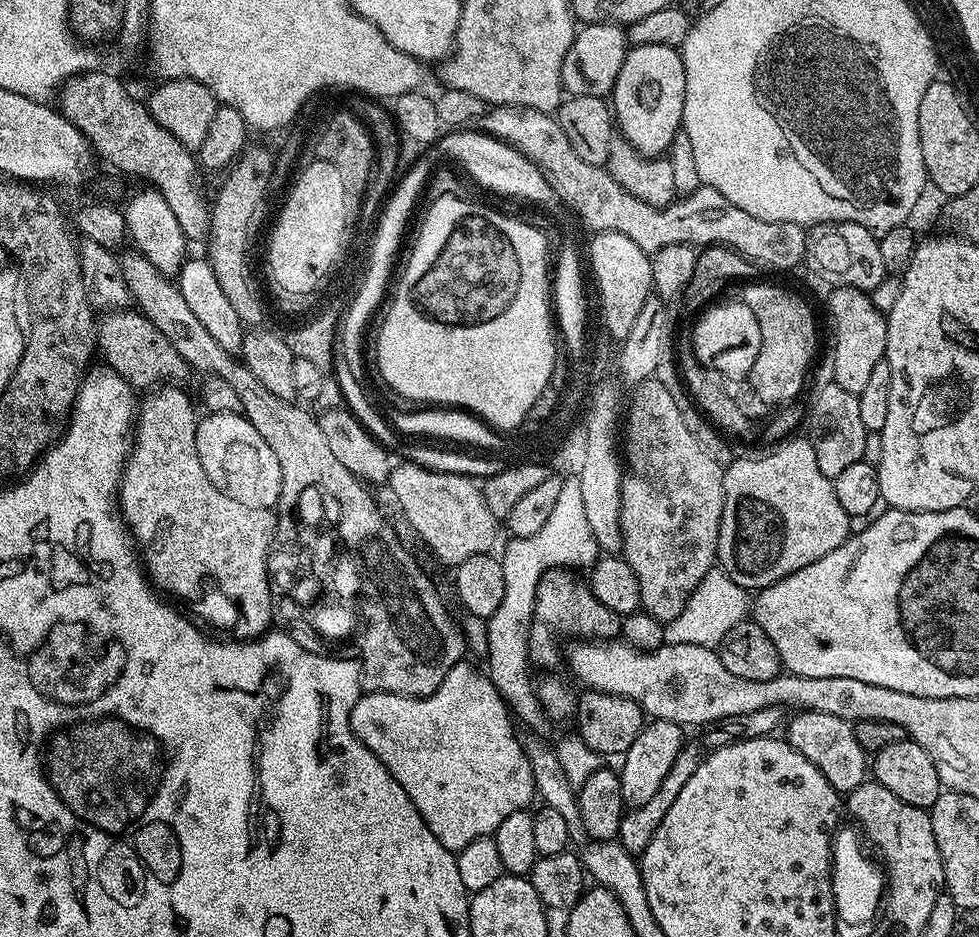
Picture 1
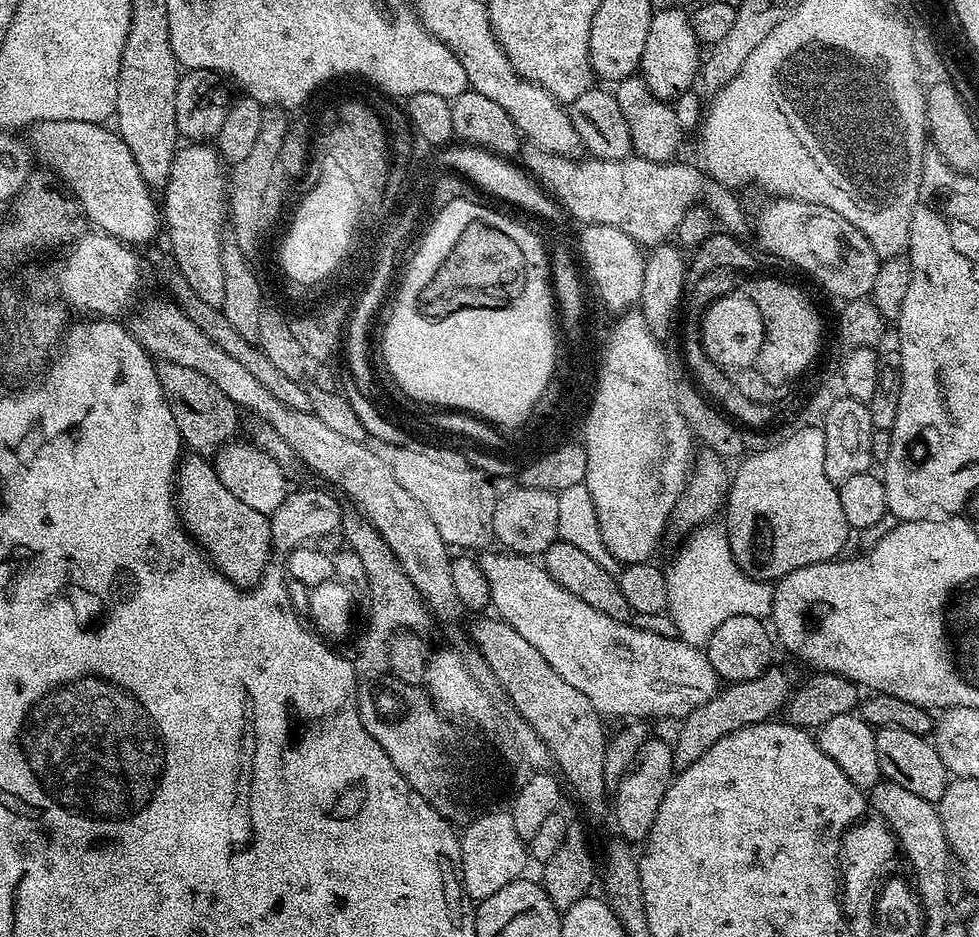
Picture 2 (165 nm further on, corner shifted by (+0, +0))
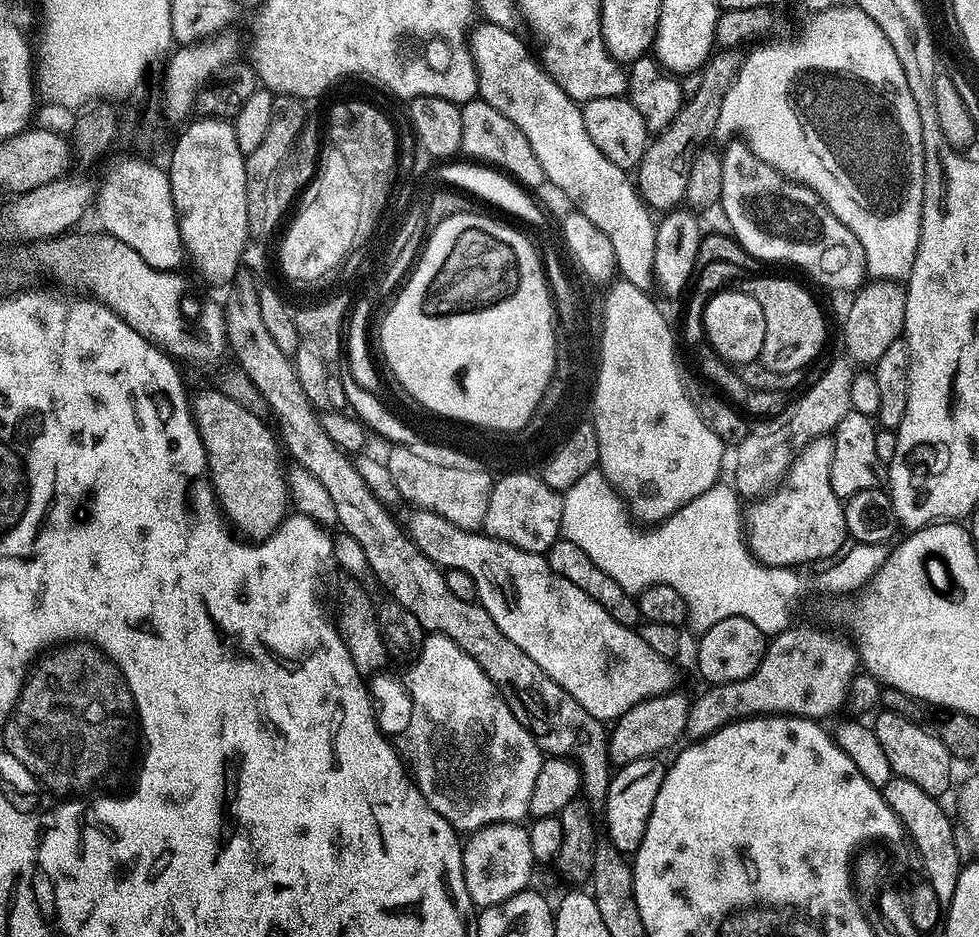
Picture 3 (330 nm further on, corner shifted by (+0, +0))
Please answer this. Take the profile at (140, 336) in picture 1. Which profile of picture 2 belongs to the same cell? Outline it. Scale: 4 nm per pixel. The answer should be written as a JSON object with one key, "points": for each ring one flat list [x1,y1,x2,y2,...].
{"points":[[160,360,156,364,156,373,183,443,187,447,189,444,192,447,189,449,197,456,215,457,237,435,236,405,230,402,230,398,226,398,226,394,222,394,222,390,218,390,218,386,214,386,214,382,210,382,210,378,198,374,198,370,190,370,190,366,178,366,168,360]]}

